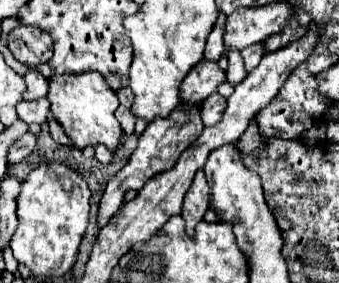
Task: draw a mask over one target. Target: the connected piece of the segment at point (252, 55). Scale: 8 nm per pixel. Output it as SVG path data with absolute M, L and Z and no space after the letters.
M256 42L254 46L248 46L248 48L242 50L242 58L244 58L244 68L246 68L246 72L250 72L252 68L258 66L258 62L260 62L262 56L264 56L264 52L266 52L266 50L262 50L262 42Z

